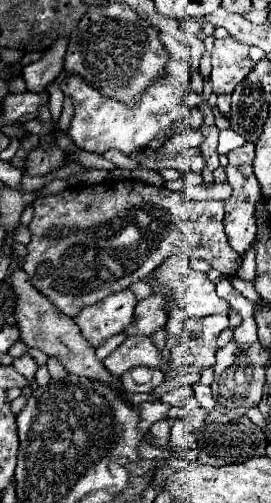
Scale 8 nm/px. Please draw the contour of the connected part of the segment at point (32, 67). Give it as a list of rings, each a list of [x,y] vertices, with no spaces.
[[[60,38],[60,42],[54,42],[50,46],[50,50],[34,64],[28,64],[24,68],[24,82],[28,86],[28,90],[32,92],[44,92],[46,86],[58,78],[58,74],[62,72],[62,64],[64,64],[64,54],[66,54],[66,46],[68,46],[68,38]]]

